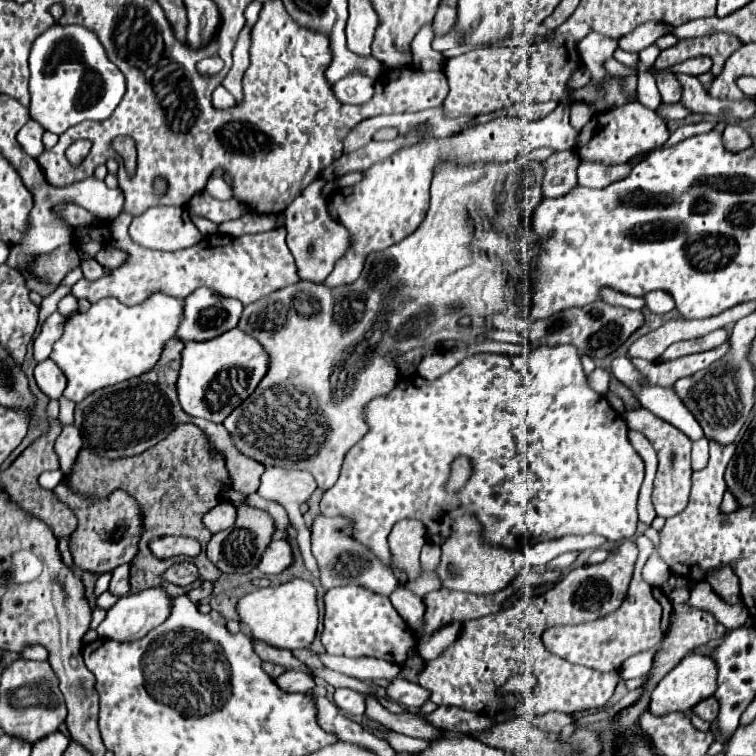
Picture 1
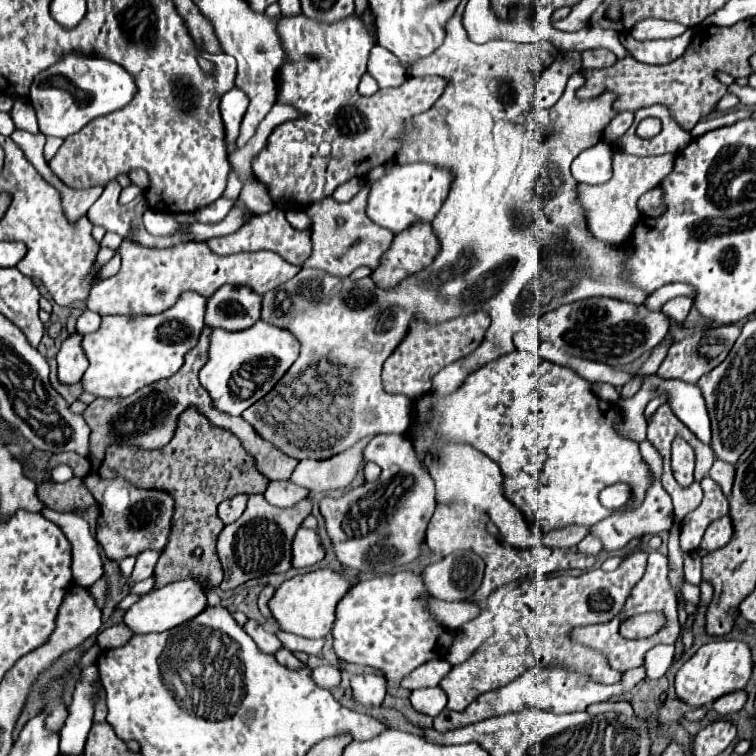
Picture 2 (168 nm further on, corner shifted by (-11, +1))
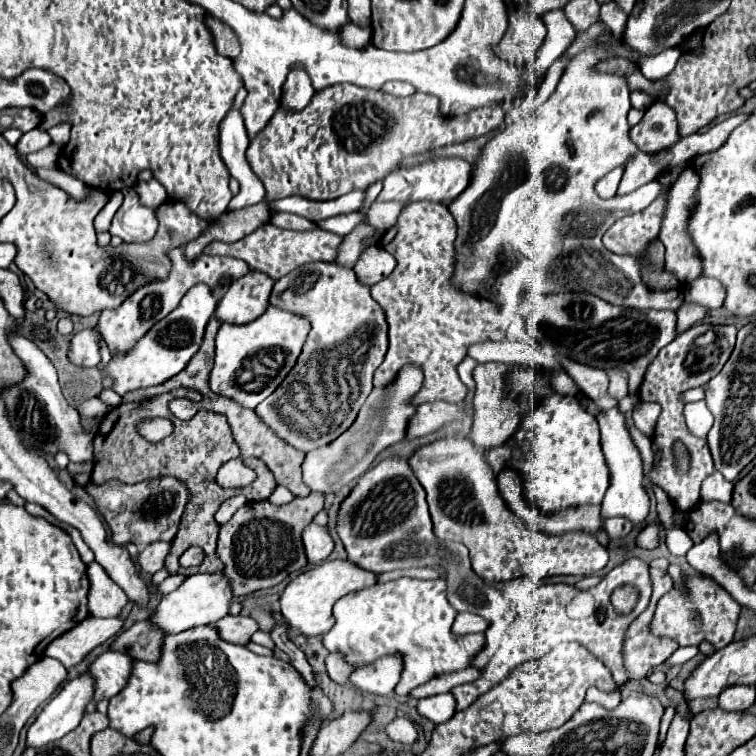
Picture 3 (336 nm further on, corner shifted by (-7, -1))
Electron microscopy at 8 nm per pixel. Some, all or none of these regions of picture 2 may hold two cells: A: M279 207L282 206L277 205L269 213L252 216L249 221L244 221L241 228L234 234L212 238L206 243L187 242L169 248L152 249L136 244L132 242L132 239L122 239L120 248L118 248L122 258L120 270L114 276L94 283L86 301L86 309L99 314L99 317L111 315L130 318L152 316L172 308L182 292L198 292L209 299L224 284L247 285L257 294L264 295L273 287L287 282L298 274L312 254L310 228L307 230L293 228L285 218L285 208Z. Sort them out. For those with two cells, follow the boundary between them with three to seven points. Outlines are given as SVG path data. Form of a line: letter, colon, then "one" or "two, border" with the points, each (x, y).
A: two, border (206, 242), (218, 255), (266, 249), (276, 253), (293, 265), (300, 267)

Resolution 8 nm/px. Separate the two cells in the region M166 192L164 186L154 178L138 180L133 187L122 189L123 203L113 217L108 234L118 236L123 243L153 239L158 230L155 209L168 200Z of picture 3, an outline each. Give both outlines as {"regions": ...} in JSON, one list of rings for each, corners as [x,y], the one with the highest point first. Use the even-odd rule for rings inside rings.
{"regions":[[[[154,178],[149,181],[138,180],[133,189],[139,194],[140,204],[147,208],[156,209],[168,200],[164,186]]],[[[125,187],[122,193],[123,203],[113,217],[108,234],[118,236],[123,243],[148,242],[158,230],[156,210],[142,206],[133,187]]]]}

